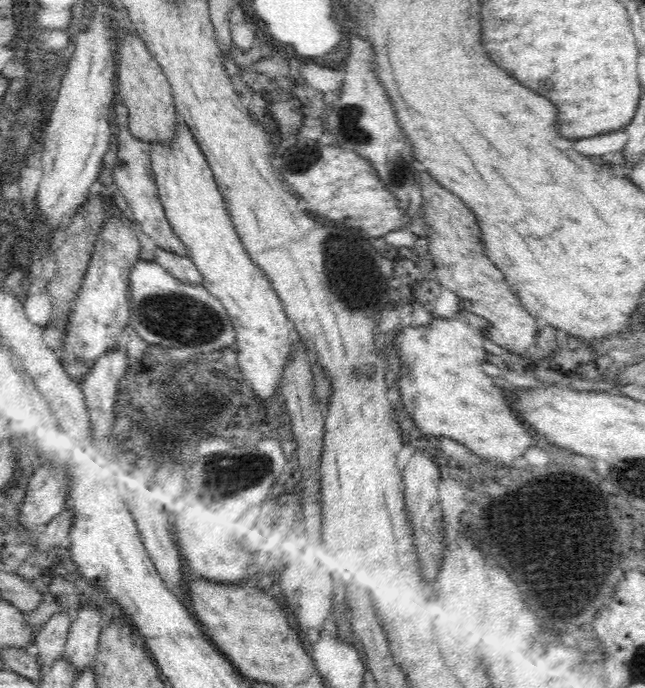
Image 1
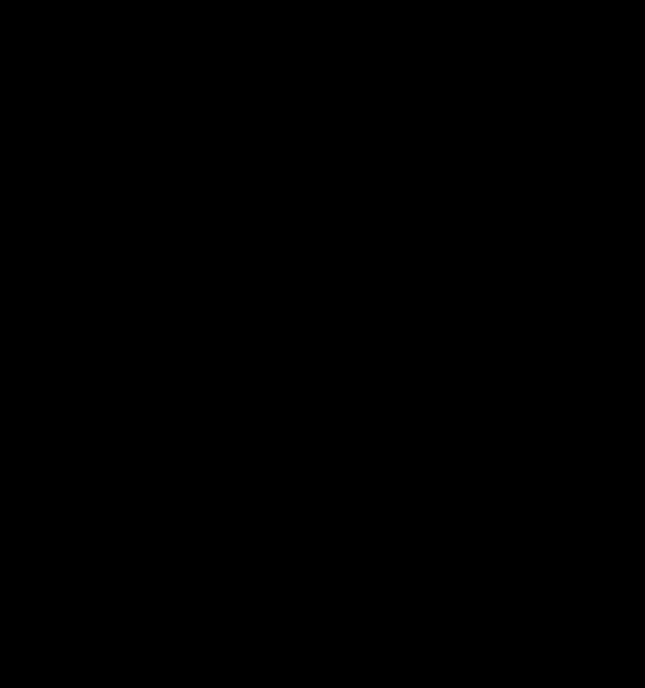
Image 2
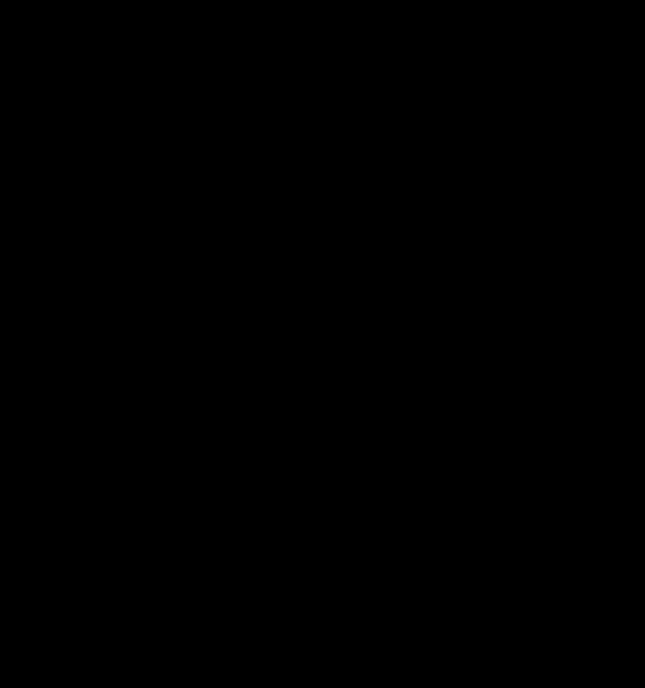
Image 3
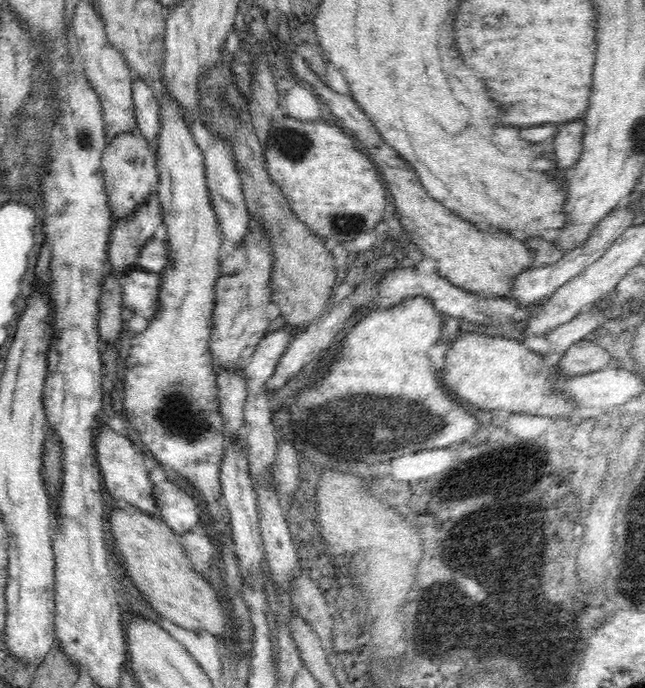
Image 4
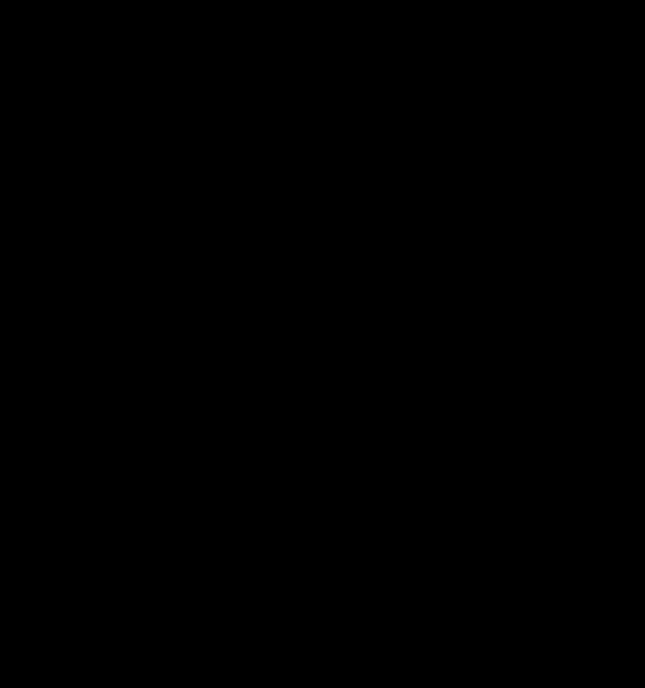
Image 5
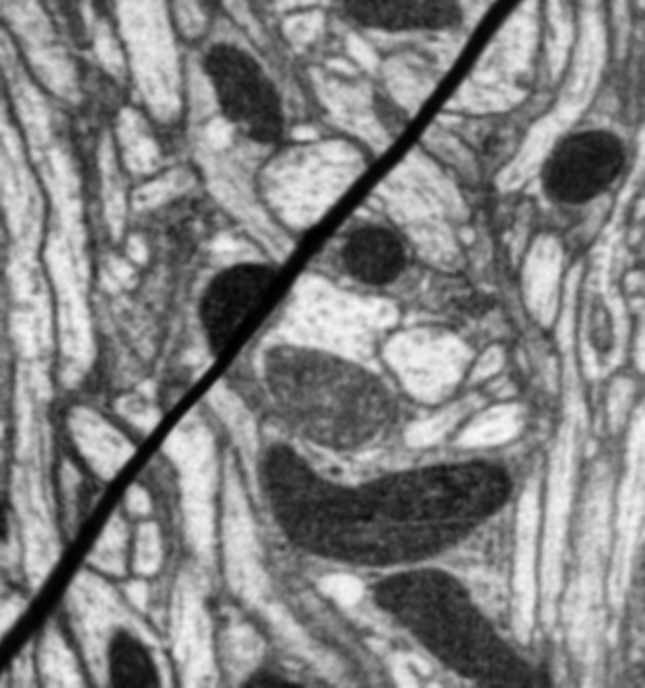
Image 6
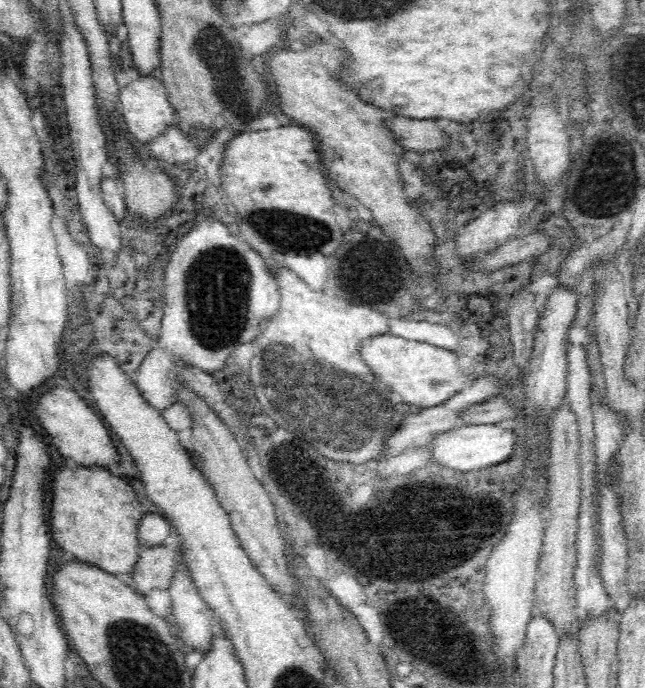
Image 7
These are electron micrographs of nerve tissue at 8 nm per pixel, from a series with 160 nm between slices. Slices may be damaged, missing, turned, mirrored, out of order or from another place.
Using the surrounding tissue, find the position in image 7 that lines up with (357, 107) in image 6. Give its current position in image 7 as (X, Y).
(335, 98)

